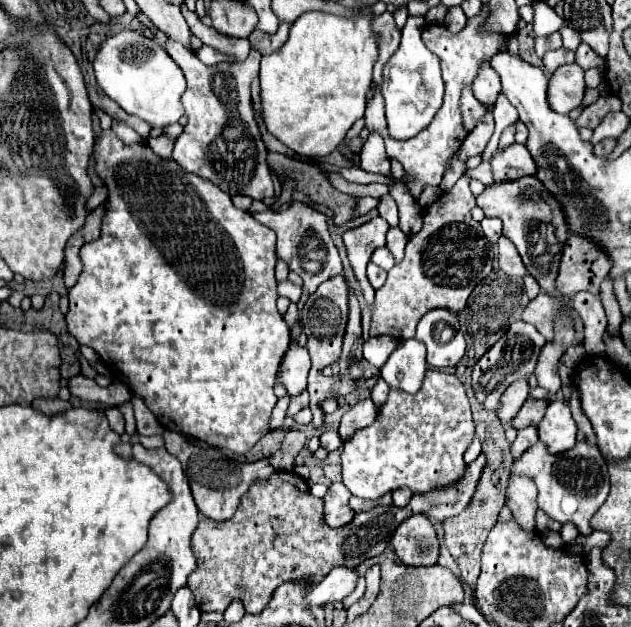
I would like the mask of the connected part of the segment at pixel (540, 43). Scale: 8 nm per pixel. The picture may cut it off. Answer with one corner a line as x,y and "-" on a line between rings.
554,32
550,36
544,36
544,38
536,38
536,54
542,58
548,50
554,50
554,48
560,48
562,46
562,38
560,38
560,32

